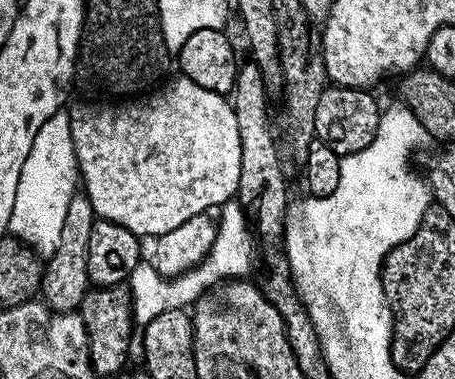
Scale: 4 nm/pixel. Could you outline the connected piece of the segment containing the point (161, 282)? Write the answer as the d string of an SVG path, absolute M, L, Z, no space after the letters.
M231 202L221 205L221 212L222 217L218 216L216 220L215 241L212 242L210 252L197 267L169 278L161 276L150 262L140 262L134 268L128 281L128 291L131 295L135 325L146 327L157 315L164 314L164 310L185 309L193 305L209 289L206 288L209 284L217 285L223 278L242 278L247 275L246 271L254 260L255 233L248 223L246 213L242 211L241 204Z

